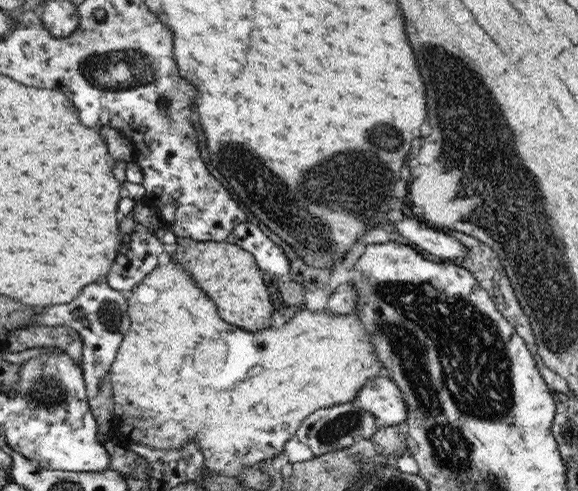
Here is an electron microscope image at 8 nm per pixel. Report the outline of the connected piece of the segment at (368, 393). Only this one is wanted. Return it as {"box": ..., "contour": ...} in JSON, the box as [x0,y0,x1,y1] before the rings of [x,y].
{"box":[355,376,407,426],"contour":[[[384,376],[370,379],[355,400],[383,426],[397,426],[407,420],[407,405],[399,384]]]}

